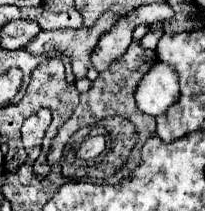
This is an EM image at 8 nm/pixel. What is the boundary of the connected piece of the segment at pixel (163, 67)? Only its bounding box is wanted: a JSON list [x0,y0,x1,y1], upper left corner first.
[136,61,180,115]

